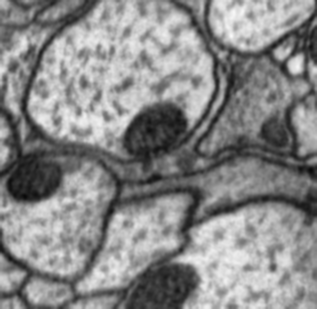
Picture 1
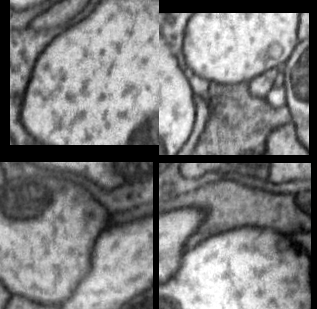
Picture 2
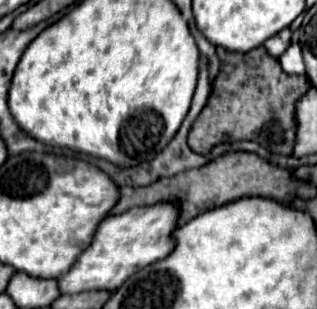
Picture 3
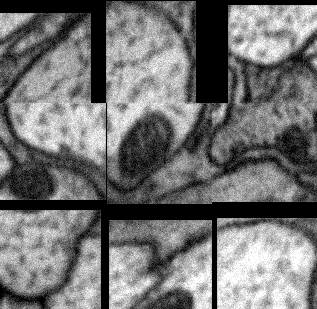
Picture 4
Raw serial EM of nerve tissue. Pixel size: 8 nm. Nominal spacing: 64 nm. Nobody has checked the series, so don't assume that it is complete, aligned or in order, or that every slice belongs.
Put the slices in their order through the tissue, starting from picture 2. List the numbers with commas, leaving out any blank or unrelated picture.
2, 1, 3, 4

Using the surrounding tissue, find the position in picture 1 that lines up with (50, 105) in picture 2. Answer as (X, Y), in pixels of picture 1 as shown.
(55, 95)

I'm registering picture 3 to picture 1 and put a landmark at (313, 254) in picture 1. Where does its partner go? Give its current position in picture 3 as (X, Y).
(314, 244)

